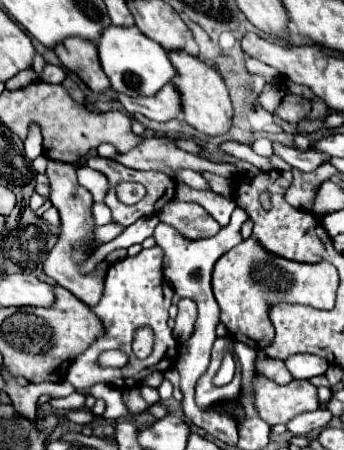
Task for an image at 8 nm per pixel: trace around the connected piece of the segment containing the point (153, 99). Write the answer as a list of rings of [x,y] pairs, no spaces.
[[[171,84],[161,88],[157,96],[121,96],[117,94],[117,100],[123,104],[123,108],[129,114],[141,112],[143,116],[151,120],[159,120],[159,122],[181,118],[181,96]]]

